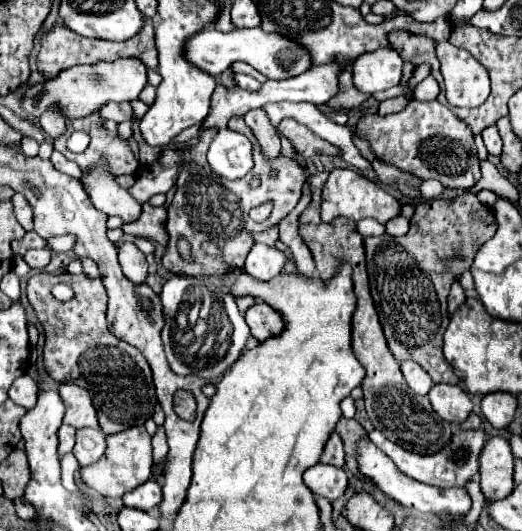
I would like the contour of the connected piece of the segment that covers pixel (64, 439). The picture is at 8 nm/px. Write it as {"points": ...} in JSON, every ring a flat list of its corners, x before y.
{"points":[[61,425,61,429,59,429,59,455,61,455,61,457,63,457,65,453,73,451,75,433,77,433,75,427,71,427,71,425]]}

